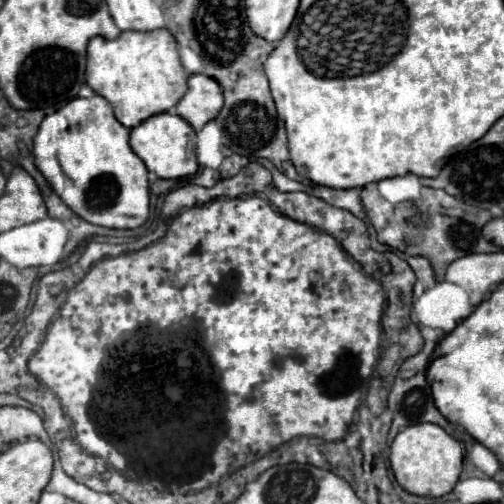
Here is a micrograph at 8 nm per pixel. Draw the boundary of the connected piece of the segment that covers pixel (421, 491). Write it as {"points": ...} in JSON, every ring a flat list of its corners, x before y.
{"points":[[416,423,402,429,390,447,390,465,402,489,422,497,442,497,450,493,462,473,462,445,434,423]]}

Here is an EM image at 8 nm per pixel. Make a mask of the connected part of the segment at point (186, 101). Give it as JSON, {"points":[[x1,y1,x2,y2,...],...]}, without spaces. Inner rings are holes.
{"points":[[192,75,188,79,188,91,176,105,180,115,194,131,200,131,208,121,216,119,222,109,222,89,206,75]]}

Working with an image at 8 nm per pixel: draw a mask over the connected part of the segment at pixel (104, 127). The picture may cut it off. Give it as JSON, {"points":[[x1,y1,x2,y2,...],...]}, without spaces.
{"points":[[92,95,90,99,76,97,40,123,32,149,34,163,46,177,46,181,52,185,52,189,62,197,62,201,88,223,110,229,134,229,144,225,148,219,150,193,148,193,148,169,140,161,140,157,132,153,128,145,128,133,130,129,118,123,112,105,106,99,102,99,100,95]]}

